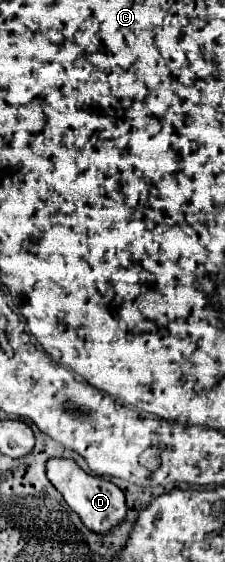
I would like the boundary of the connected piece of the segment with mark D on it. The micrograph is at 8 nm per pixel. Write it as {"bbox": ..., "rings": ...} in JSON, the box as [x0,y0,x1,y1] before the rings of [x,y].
{"bbox":[47,457,127,533],"rings":[[[61,457],[49,459],[47,461],[47,479],[53,483],[53,487],[59,489],[59,493],[63,495],[67,505],[81,517],[81,521],[87,527],[91,527],[91,531],[95,531],[95,533],[105,533],[105,531],[113,529],[115,525],[119,525],[123,521],[123,517],[127,513],[123,491],[109,479],[87,475],[73,459],[61,459]]]}

